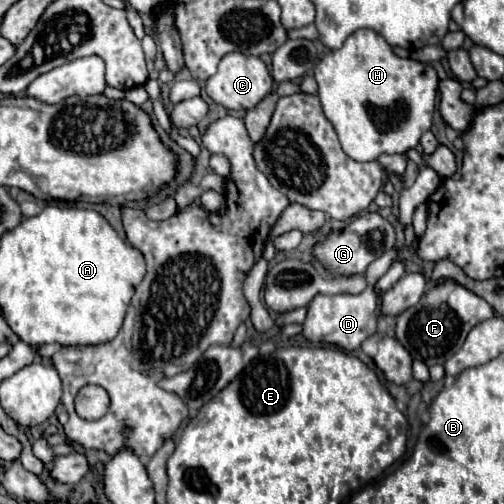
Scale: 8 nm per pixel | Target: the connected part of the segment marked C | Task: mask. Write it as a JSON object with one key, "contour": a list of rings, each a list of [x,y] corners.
{"contour":[[[231,52],[221,58],[217,74],[205,82],[205,92],[213,102],[225,106],[227,110],[251,110],[271,92],[271,86],[273,86],[273,78],[267,72],[267,66],[261,58]]]}

